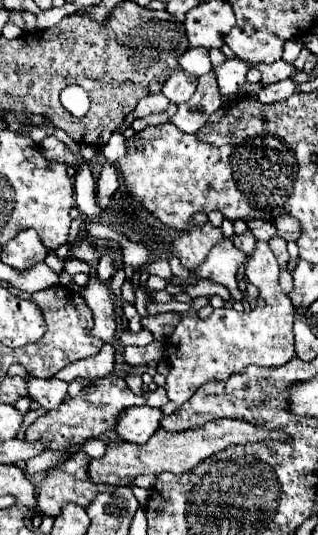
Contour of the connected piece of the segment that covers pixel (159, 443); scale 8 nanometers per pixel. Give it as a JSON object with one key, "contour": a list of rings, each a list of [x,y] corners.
{"contour":[[[217,419],[211,423],[205,423],[199,429],[189,429],[183,433],[169,433],[163,429],[157,429],[151,439],[145,445],[133,445],[127,441],[115,441],[107,445],[107,451],[101,459],[89,461],[89,479],[93,483],[107,483],[107,485],[131,485],[137,475],[151,473],[159,475],[163,471],[171,471],[175,475],[183,475],[191,471],[197,463],[211,457],[213,453],[229,447],[229,445],[243,445],[251,441],[265,441],[265,439],[287,439],[283,431],[265,431],[257,429],[247,421],[239,419]]]}

